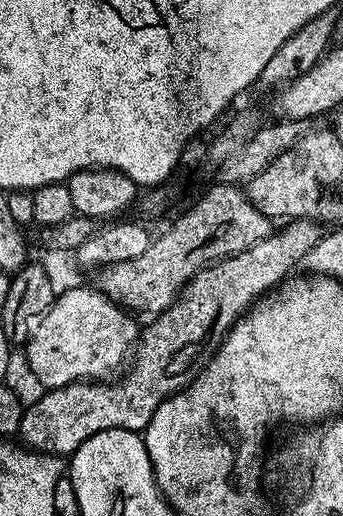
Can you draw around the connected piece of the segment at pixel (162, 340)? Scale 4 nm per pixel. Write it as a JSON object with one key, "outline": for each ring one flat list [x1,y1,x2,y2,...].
{"outline":[[291,219,279,227,282,228,271,230,269,235,256,241,256,245,227,259,217,259,197,271,172,305,153,316,147,327,145,324,141,328,129,364,130,372,123,379,79,381,43,390,43,395,23,410,18,430,21,442,29,450,41,451,44,455,69,457,88,437,104,429,145,432,152,421,152,413,160,409,165,399,171,399,193,384,231,327,265,292,262,290,281,284,324,234,323,228,312,219]]}

